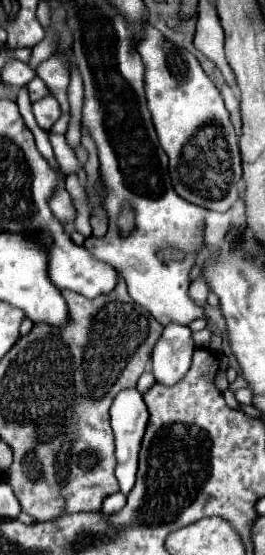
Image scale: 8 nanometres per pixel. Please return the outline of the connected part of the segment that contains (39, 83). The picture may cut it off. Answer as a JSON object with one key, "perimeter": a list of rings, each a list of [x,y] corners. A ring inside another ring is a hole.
{"perimeter":[[[34,77],[34,79],[28,83],[28,91],[30,91],[30,99],[32,99],[32,101],[38,101],[38,99],[42,99],[44,95],[50,95],[48,87],[44,85],[44,81],[42,81],[40,77]]]}

